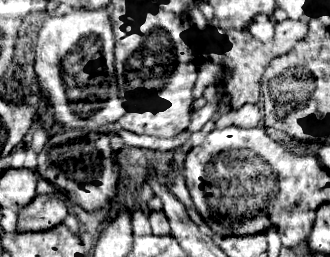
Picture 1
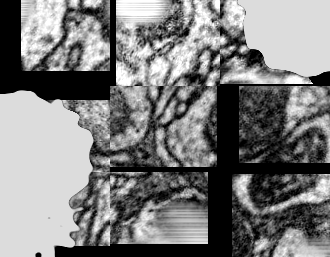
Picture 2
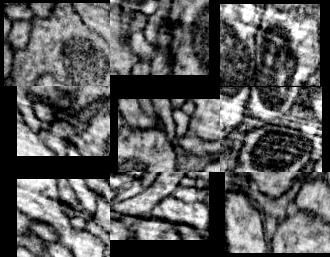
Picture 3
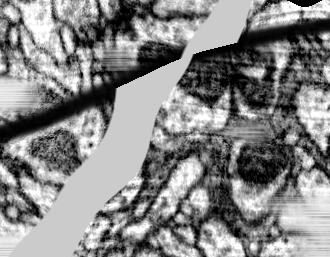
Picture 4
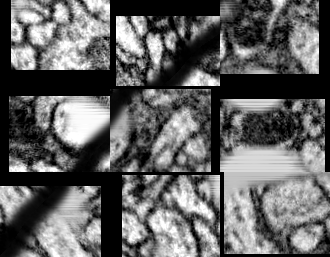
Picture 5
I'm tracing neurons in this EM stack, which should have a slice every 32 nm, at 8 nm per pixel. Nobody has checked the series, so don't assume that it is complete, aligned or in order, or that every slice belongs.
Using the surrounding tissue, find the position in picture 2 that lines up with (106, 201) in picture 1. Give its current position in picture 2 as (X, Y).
(128, 222)

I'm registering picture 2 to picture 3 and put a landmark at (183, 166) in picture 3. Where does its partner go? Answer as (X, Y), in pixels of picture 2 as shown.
(143, 145)

